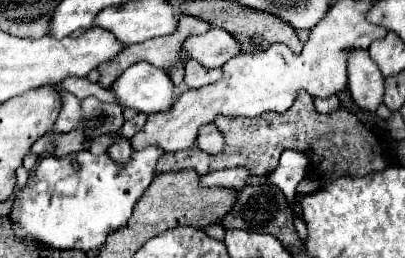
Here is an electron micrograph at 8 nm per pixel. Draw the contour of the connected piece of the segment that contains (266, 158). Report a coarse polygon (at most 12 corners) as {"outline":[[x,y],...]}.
{"outline":[[299,92],[259,118],[219,116],[225,150],[165,154],[157,172],[245,166],[267,178],[303,152],[319,188],[385,170],[379,138]]}

